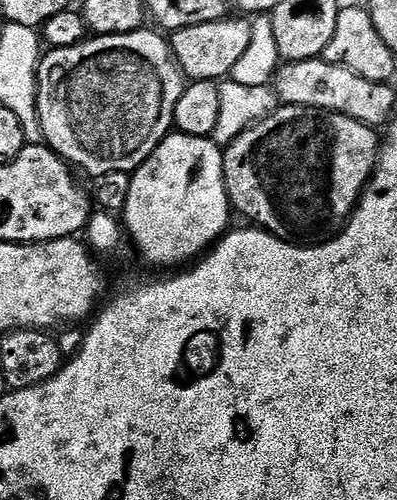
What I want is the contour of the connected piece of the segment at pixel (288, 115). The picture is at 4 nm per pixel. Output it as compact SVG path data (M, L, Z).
M285 106L273 111L267 118L261 119L249 127L248 130L237 136L224 150L224 183L228 189L228 201L231 202L233 211L237 215L245 214L253 218L257 227L269 232L274 231L277 238L284 242L297 244L319 244L333 236L339 235L344 228L345 220L351 218L352 211L360 203L360 195L364 193L365 186L372 181L372 172L376 169L378 157L378 134L373 127L362 124L345 114L335 114L329 110L315 110L305 106Z

